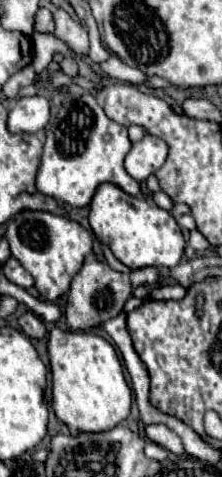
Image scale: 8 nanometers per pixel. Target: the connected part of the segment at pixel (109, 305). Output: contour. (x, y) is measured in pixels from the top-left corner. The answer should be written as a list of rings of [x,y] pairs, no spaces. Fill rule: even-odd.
[[[85,261],[83,269],[75,275],[71,291],[67,295],[67,309],[65,319],[71,329],[91,329],[99,323],[117,317],[123,311],[125,301],[131,297],[133,289],[139,285],[159,285],[161,283],[161,269],[157,267],[143,267],[133,273],[119,273],[113,271],[103,261]]]

